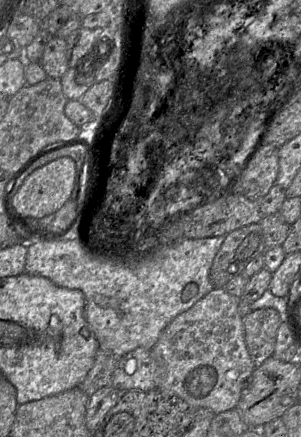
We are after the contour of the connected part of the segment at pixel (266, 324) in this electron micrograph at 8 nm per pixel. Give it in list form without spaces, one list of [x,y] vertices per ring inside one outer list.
[[[273,308],[251,310],[243,317],[245,342],[256,367],[274,354],[277,331],[282,322],[282,315]]]

